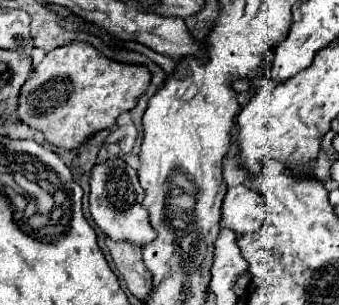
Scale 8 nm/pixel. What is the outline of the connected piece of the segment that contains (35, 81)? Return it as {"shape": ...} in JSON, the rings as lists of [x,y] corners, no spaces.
{"shape":[[[74,41],[46,53],[40,65],[34,67],[20,89],[16,117],[42,133],[44,143],[72,151],[88,143],[94,133],[112,129],[120,113],[136,107],[148,85],[150,71],[146,67],[110,61],[92,45]]]}

